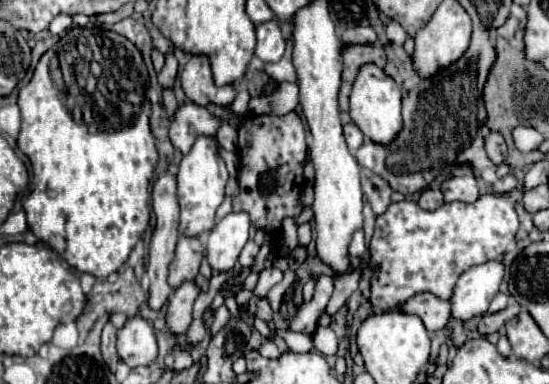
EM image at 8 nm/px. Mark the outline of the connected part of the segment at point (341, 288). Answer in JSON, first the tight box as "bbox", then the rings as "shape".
{"bbox":[326,269,360,315],"shape":[[[360,269],[358,271],[350,271],[348,275],[342,275],[342,277],[338,277],[334,281],[336,283],[334,285],[334,293],[332,293],[332,297],[330,297],[328,305],[326,305],[326,313],[328,315],[334,315],[346,303],[350,293],[358,287],[358,279],[360,279]]]}

